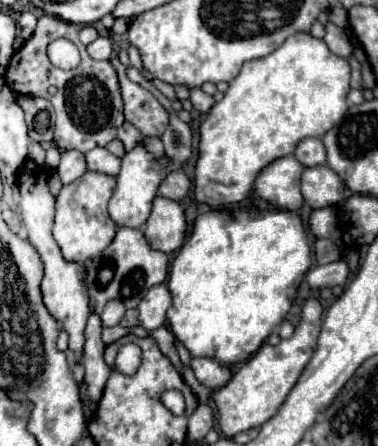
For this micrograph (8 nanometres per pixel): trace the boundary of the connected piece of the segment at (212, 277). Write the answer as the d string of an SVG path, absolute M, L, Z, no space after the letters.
M207 211L195 219L191 237L179 249L167 289L171 293L171 307L167 321L175 339L191 353L191 357L215 359L225 367L233 367L249 359L267 335L277 327L289 311L303 273L311 267L311 247L307 241L307 227L291 211Z

